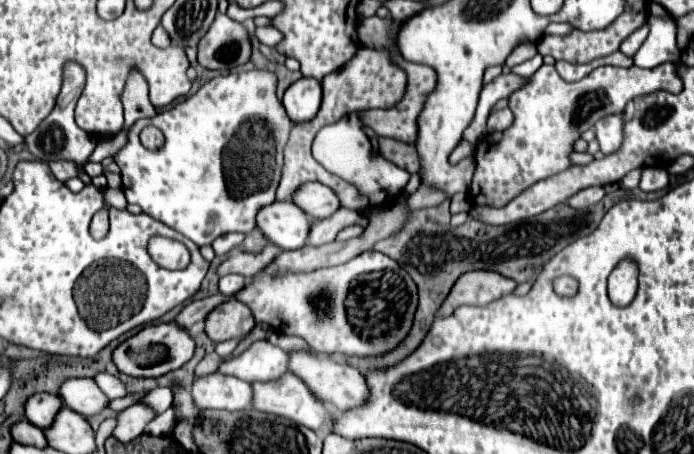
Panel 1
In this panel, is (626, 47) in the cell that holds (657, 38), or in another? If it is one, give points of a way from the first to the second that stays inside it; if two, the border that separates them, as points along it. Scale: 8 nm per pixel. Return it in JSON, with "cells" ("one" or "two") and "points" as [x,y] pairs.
{"cells":"two","points":[[632,57],[635,56],[635,54],[639,51],[639,48],[643,45],[643,42],[647,39],[647,34],[649,33],[649,27],[647,24]]}

